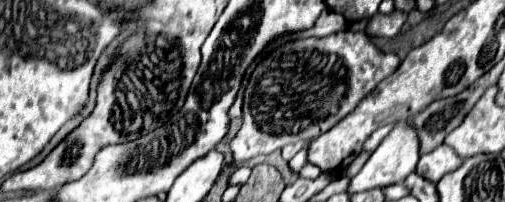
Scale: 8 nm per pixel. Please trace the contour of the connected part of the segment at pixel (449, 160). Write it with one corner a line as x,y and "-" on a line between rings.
441,144
433,152
421,156
421,160
417,164
417,174
425,176
425,180
437,184
445,174
457,170
461,166
461,162
463,160
453,152
453,148
449,148
447,144

